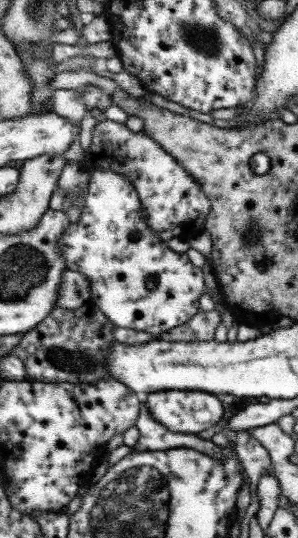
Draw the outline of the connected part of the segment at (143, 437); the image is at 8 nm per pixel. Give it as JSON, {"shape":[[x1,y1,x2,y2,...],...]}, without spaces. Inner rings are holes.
{"shape":[[137,395,140,401,139,413,135,420,135,427,139,432,139,439,131,450,155,451,173,449,175,447,195,448,197,451,210,455,216,460,222,460,225,453,211,440,198,438,196,434,173,433,166,430,163,424,158,424,151,416,144,402,144,395]]}

